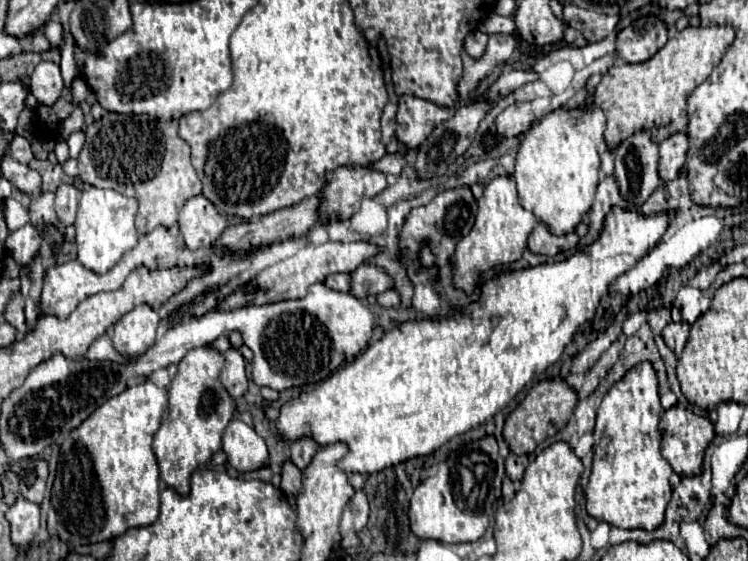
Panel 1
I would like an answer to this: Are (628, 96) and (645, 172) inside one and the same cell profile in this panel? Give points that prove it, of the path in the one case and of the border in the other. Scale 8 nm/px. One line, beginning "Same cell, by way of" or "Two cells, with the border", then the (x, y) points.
Two cells, with the border (614, 152), (623, 141), (641, 131), (648, 131), (653, 143), (656, 143), (658, 146)

